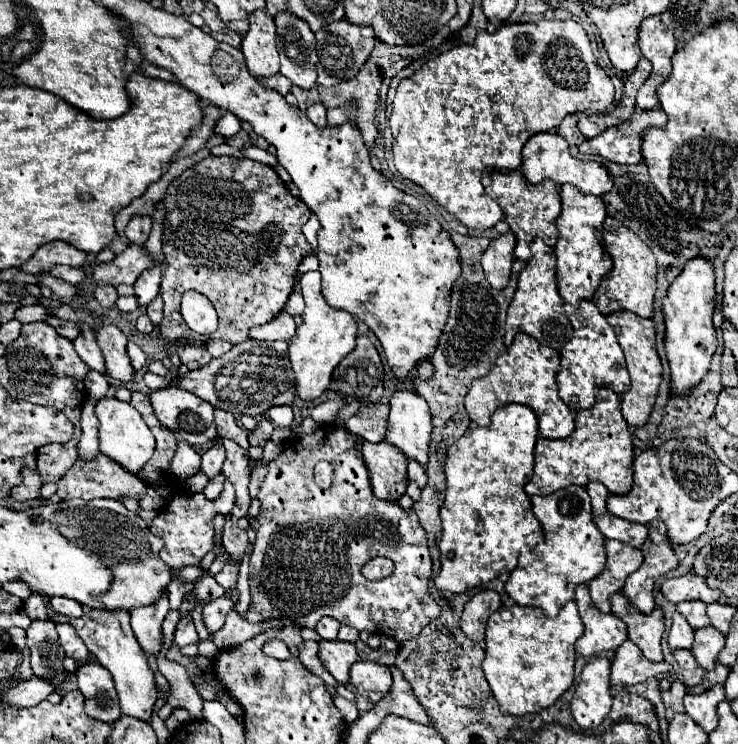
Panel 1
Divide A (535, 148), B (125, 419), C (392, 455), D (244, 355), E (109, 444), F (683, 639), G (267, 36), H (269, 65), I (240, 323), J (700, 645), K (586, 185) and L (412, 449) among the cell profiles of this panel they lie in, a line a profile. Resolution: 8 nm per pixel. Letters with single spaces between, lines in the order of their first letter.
A K
B E
C
D
F
G H
I
J
L

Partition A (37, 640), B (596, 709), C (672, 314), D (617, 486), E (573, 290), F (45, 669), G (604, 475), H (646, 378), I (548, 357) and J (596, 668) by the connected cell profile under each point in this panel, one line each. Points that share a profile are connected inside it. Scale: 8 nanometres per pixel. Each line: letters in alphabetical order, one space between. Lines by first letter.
A F
B J
C
D G
E
H
I

